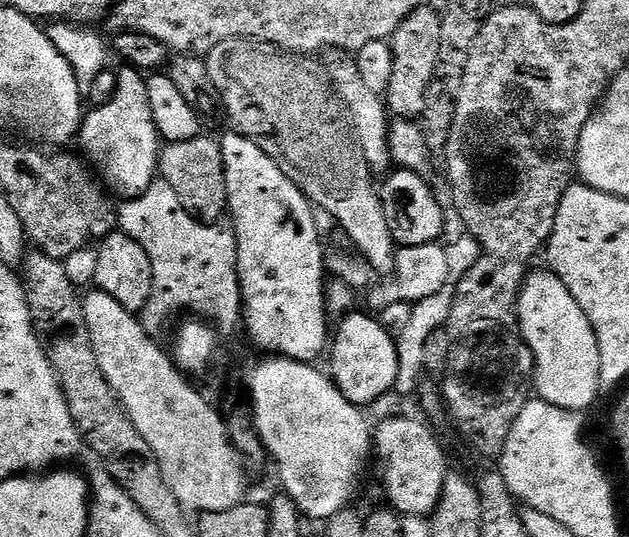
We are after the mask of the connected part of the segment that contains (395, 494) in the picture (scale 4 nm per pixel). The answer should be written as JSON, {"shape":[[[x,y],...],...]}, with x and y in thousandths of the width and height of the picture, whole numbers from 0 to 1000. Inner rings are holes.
{"shape":[[[623,778],[606,786],[595,803],[595,840],[610,860],[610,907],[622,942],[644,961],[685,961],[690,933],[706,909],[706,890],[715,881],[706,840],[685,799],[679,786]]]}

